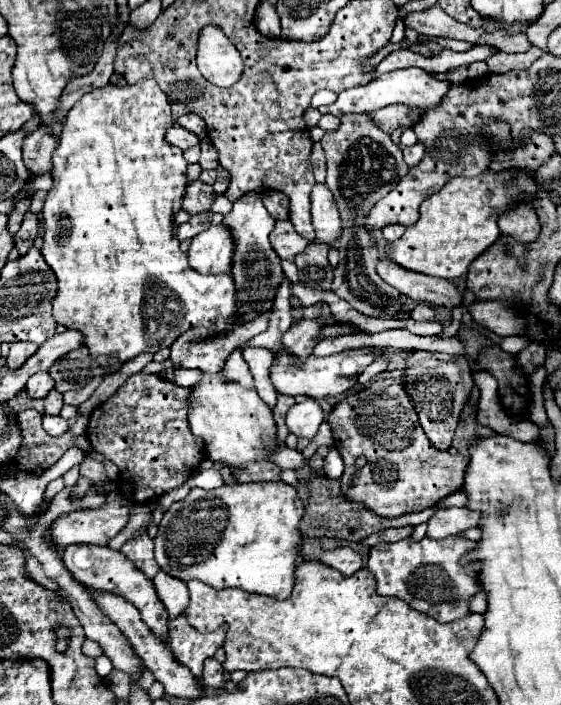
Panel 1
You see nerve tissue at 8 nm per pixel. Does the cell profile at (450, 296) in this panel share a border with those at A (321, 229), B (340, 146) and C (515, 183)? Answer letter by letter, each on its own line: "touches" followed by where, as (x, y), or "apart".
A: apart
B: touches (383, 279)
C: touches (417, 271)

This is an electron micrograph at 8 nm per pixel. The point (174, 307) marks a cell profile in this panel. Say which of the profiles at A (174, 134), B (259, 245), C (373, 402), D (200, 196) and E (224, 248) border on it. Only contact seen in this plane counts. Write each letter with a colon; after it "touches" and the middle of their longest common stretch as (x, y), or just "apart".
A: touches (169, 141)
B: touches (234, 297)
C: apart
D: touches (183, 195)
E: touches (203, 273)

